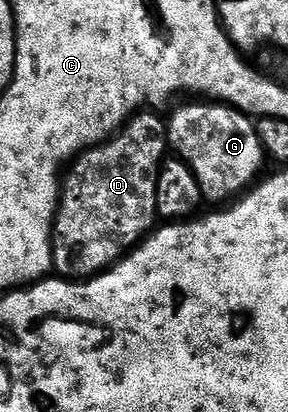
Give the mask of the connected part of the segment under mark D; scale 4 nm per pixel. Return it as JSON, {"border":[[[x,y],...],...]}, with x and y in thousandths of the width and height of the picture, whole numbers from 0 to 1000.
{"border":[[[531,265],[479,269],[389,337],[368,337],[361,347],[340,347],[333,357],[313,357],[309,364],[285,367],[264,386],[236,398],[233,413],[219,425],[219,451],[212,456],[212,481],[198,498],[198,522],[184,532],[184,658],[208,675],[278,682],[285,677],[316,677],[330,667],[347,667],[358,658],[375,658],[396,638],[431,629],[479,590],[493,587],[549,549],[552,524],[538,468],[552,449],[559,398],[580,383],[580,299],[569,286],[556,289],[545,279],[556,277]]]}

